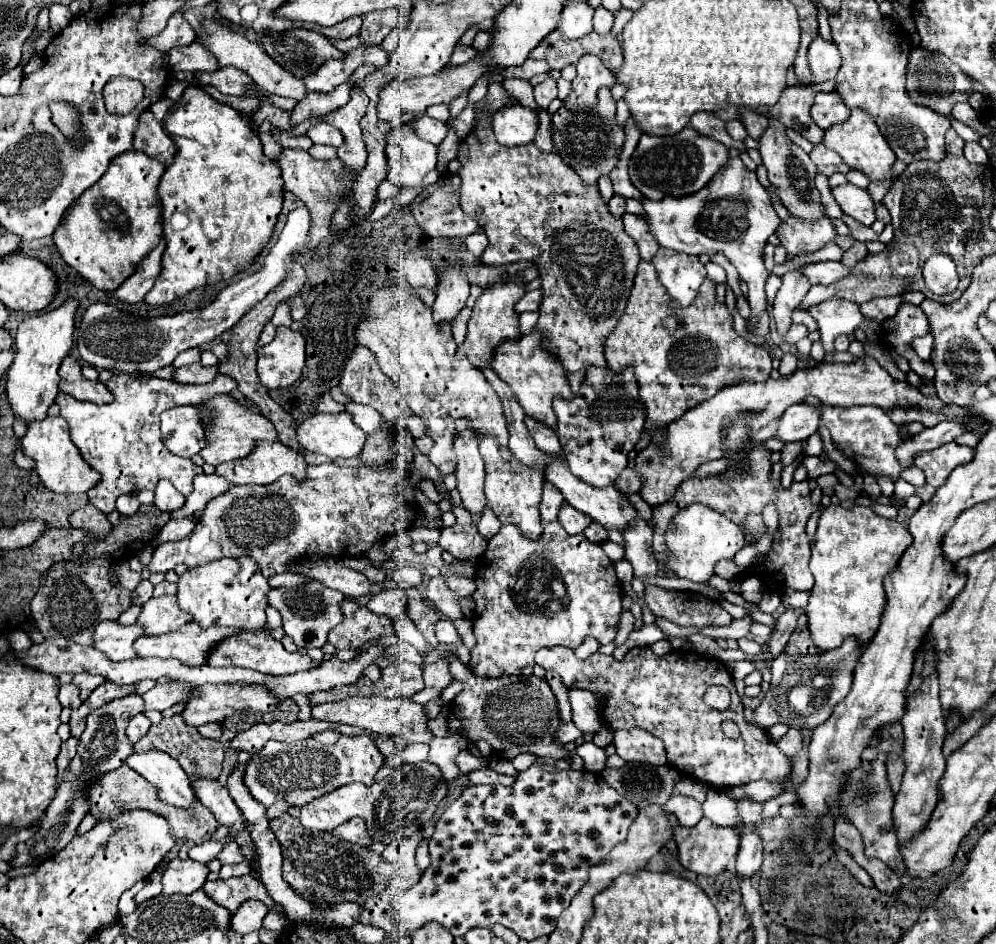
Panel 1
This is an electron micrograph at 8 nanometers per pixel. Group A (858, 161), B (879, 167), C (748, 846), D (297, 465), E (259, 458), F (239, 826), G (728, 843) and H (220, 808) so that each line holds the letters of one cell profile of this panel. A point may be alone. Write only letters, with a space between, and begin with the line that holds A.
A B
C
D E
F H
G

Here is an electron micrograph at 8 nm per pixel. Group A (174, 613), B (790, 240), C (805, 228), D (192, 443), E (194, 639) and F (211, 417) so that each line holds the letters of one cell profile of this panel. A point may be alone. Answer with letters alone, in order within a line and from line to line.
A
B C
D
E
F

